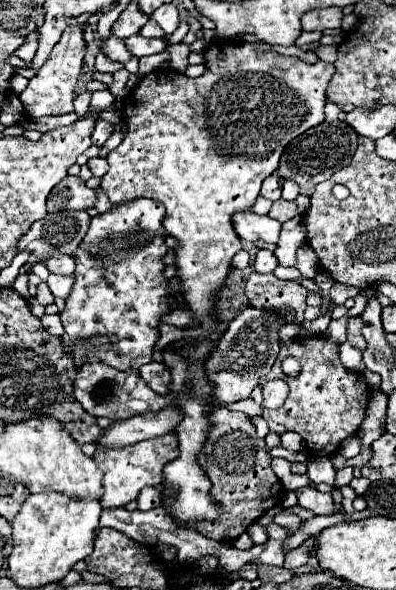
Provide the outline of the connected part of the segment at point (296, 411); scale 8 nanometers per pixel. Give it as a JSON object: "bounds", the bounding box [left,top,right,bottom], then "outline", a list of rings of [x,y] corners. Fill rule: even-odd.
{"bounds":[263,337,369,455],"outline":[[[299,337],[289,345],[281,345],[279,361],[273,365],[265,383],[271,379],[283,379],[289,385],[289,397],[279,409],[263,409],[263,419],[273,433],[295,431],[301,435],[305,447],[315,455],[331,455],[339,449],[339,443],[357,433],[369,399],[365,377],[345,369],[339,361],[339,349],[325,337]],[[285,357],[297,357],[301,371],[297,377],[289,377],[281,369]]]}

